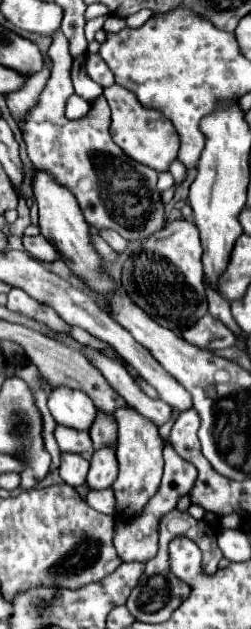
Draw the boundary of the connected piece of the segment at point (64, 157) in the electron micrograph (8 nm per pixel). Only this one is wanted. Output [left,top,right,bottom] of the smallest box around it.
[23,31,165,241]

